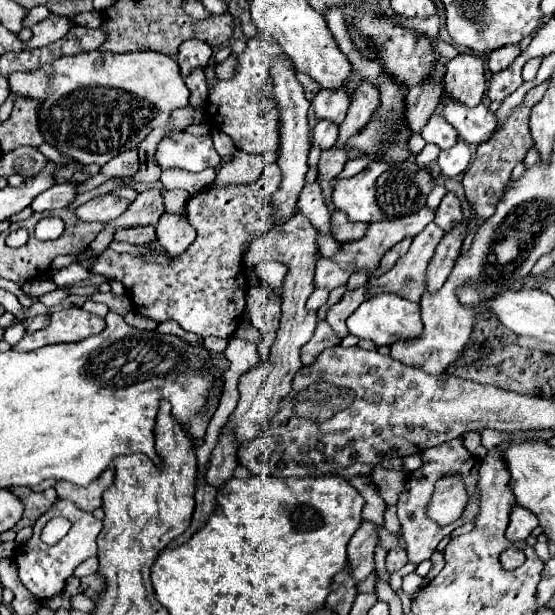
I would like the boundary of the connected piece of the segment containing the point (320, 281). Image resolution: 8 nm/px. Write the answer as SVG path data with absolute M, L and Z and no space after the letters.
M421 208L419 212L415 212L411 216L405 216L405 218L399 218L399 220L373 222L373 224L369 224L369 228L367 228L367 232L365 232L363 238L339 244L339 250L331 258L325 258L325 256L319 254L317 256L317 268L315 268L315 288L333 290L337 286L345 286L347 280L349 280L349 276L353 272L359 272L359 270L365 270L365 272L373 274L379 268L379 262L381 262L381 258L383 258L383 254L387 250L391 250L405 236L417 236L433 220L433 216L435 214L429 208Z

